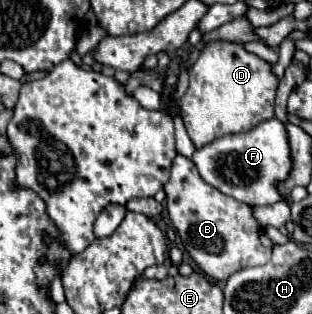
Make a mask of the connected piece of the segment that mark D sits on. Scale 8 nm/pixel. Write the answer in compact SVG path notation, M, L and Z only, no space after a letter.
M209 42L191 66L189 88L181 98L181 118L195 148L203 148L221 136L249 132L261 120L273 118L279 82L271 64L247 52L241 44Z

